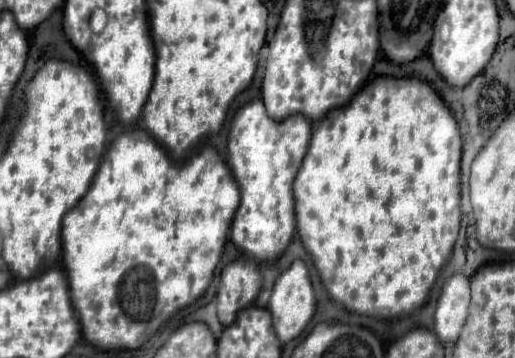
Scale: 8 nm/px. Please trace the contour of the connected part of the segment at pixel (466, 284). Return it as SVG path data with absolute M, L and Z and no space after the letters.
M452 274L442 286L436 314L434 332L446 342L456 342L466 318L470 314L470 278L464 274Z

